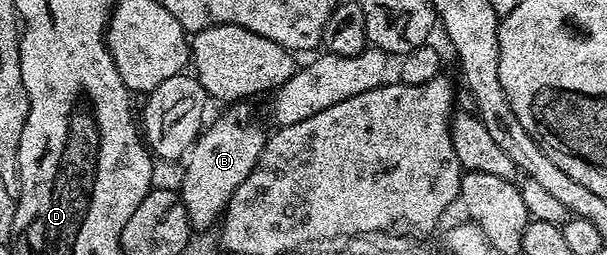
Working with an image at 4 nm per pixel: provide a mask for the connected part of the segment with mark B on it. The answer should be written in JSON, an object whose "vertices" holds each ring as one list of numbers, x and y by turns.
{"vertices":[[235,102,215,121,204,127,200,137,185,157,183,168,183,185,178,185,179,197,183,199,185,210,189,214,192,229,207,228,222,217,233,190,249,178,261,150,265,146,268,133,255,121,255,112,250,103]]}

